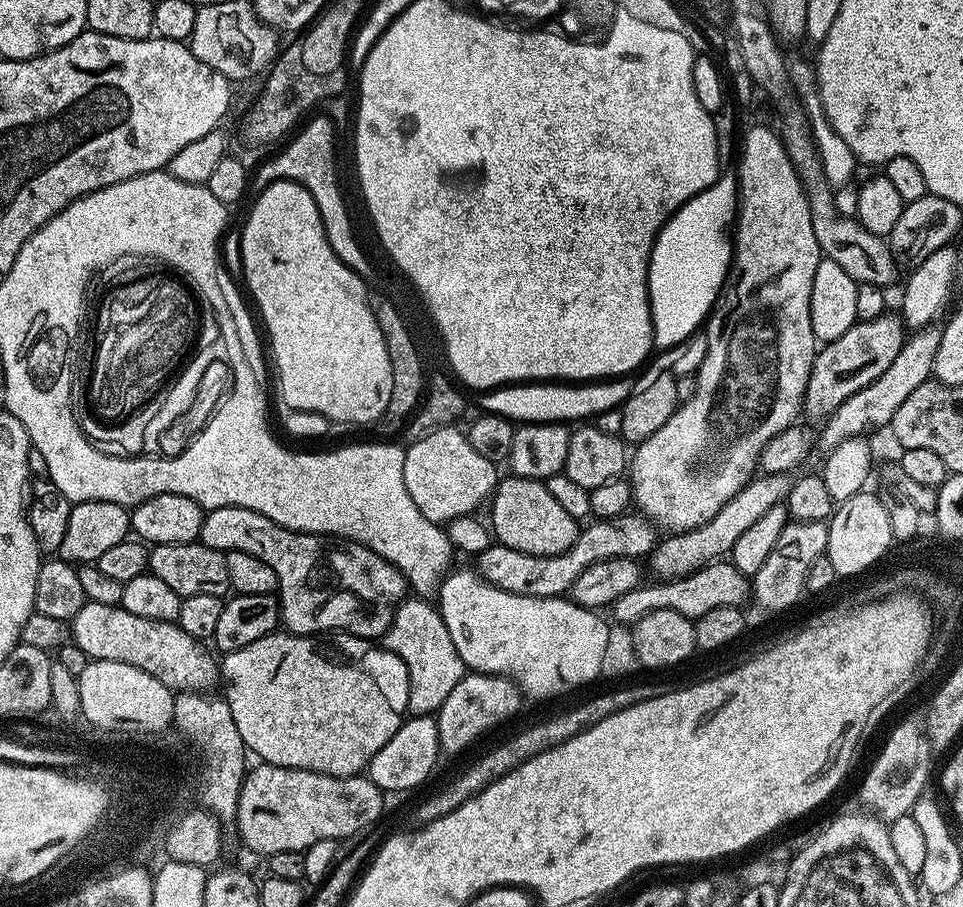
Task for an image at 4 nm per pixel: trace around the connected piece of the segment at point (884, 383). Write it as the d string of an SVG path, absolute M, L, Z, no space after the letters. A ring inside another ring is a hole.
M936 322L915 329L905 339L902 350L898 350L898 358L890 362L890 366L877 380L870 382L870 386L850 394L846 402L839 404L830 413L827 417L828 425L824 428L824 436L822 432L822 444L825 444L825 449L831 450L834 446L838 446L838 442L850 436L861 436L867 433L867 428L880 428L883 424L884 427L891 425L894 410L898 410L898 406L902 406L902 402L906 402L906 398L910 398L910 394L914 394L918 386L933 379L932 367L934 358L938 358L938 345L942 342L943 333L943 327Z

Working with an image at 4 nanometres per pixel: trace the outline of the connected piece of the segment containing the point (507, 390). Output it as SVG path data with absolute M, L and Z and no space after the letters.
M604 378L599 382L576 382L571 386L561 386L556 382L517 382L511 386L501 386L499 388L494 388L491 390L484 390L479 393L480 400L478 400L479 407L483 409L485 413L494 415L494 416L507 416L509 420L513 422L531 422L534 424L550 424L553 422L569 422L568 420L580 420L576 422L584 422L584 420L589 416L589 418L595 418L600 415L601 412L605 412L606 410L610 410L611 408L619 408L621 404L623 404L624 399L630 394L630 390L632 389L632 384L624 378Z

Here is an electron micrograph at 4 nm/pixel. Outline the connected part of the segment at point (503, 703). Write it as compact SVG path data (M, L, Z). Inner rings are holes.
M472 672L450 690L446 702L442 702L434 719L437 726L439 751L456 756L464 752L483 732L491 730L495 724L508 720L520 708L522 696L519 691L503 676L489 676L487 672Z

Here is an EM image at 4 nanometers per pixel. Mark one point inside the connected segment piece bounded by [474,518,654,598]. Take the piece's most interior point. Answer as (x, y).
(507, 570)

